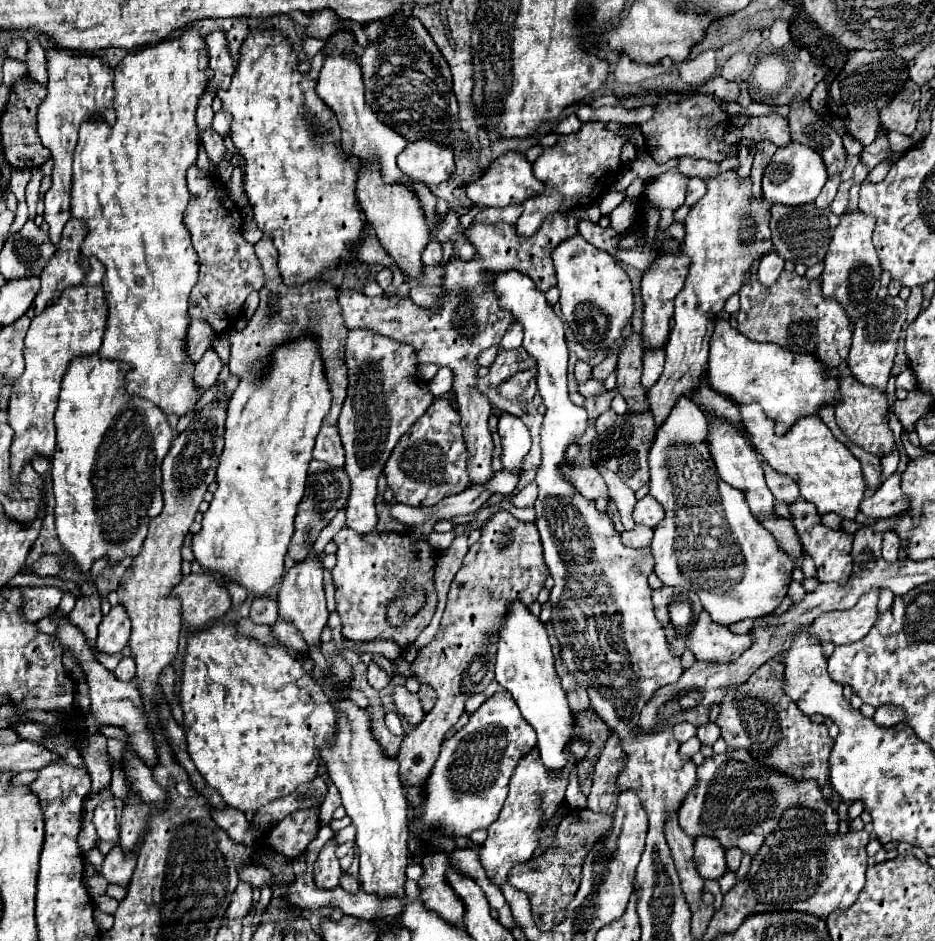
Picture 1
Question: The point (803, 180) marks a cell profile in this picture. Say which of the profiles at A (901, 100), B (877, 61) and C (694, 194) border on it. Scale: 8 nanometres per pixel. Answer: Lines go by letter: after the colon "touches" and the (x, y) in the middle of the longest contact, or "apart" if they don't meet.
A: apart
B: apart
C: apart

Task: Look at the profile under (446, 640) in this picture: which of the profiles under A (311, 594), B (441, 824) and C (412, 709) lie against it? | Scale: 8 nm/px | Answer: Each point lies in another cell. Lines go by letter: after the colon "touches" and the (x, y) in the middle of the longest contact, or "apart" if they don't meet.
A: apart
B: touches (433, 763)
C: touches (420, 720)

